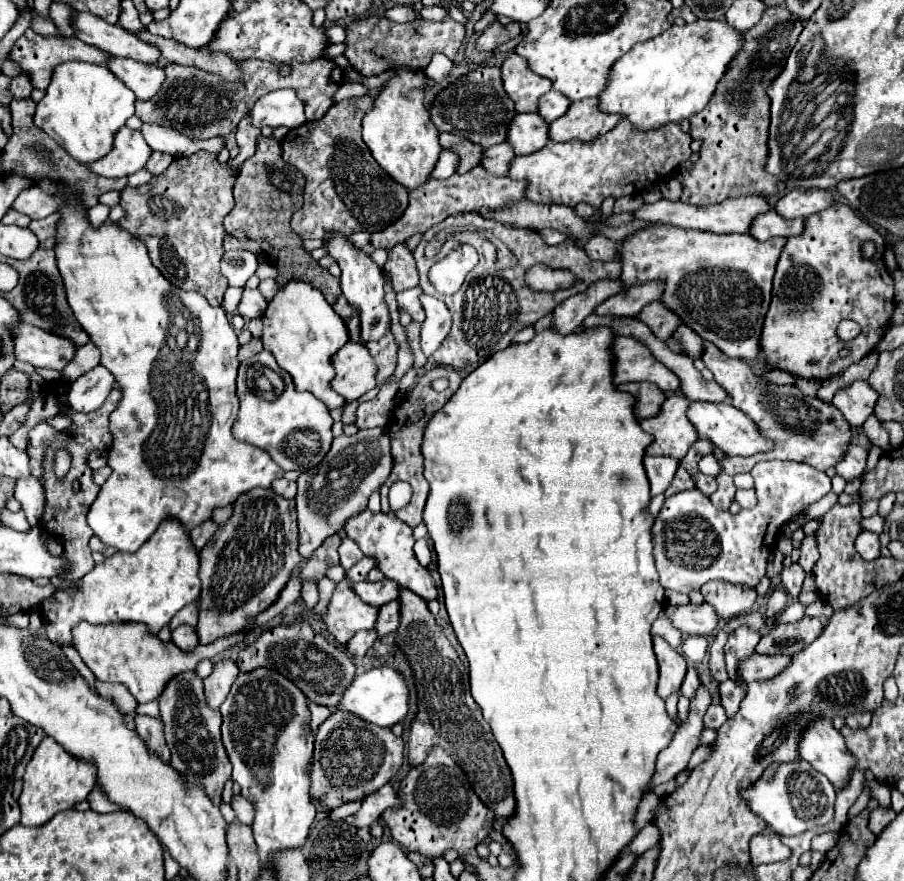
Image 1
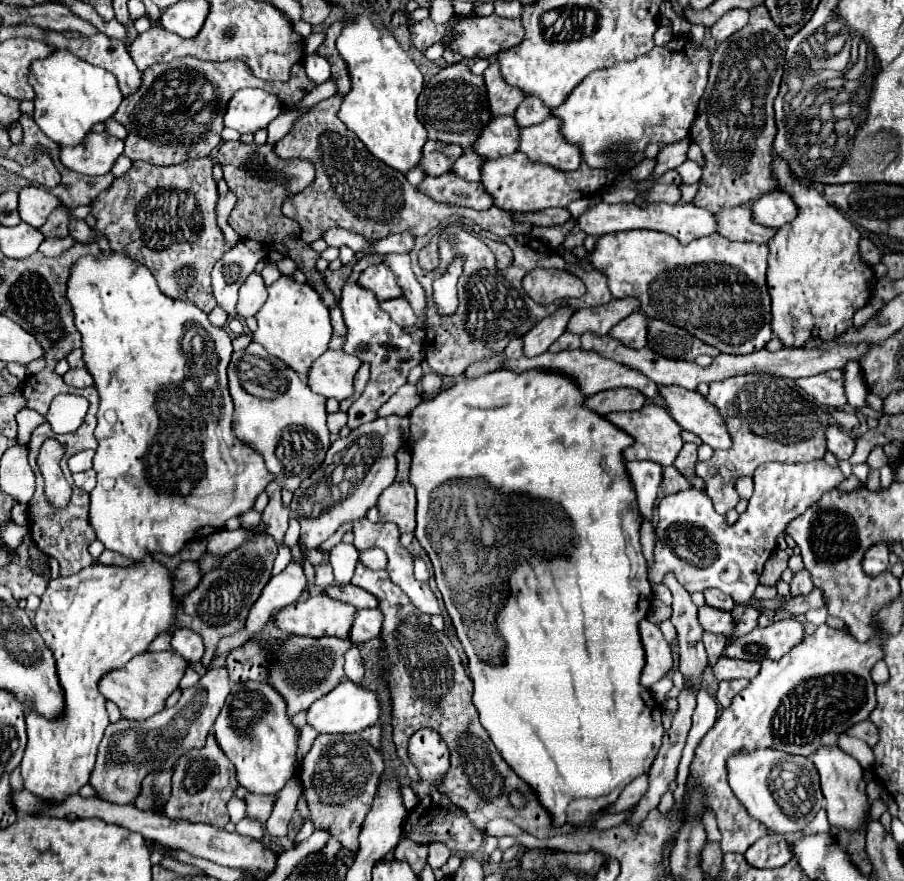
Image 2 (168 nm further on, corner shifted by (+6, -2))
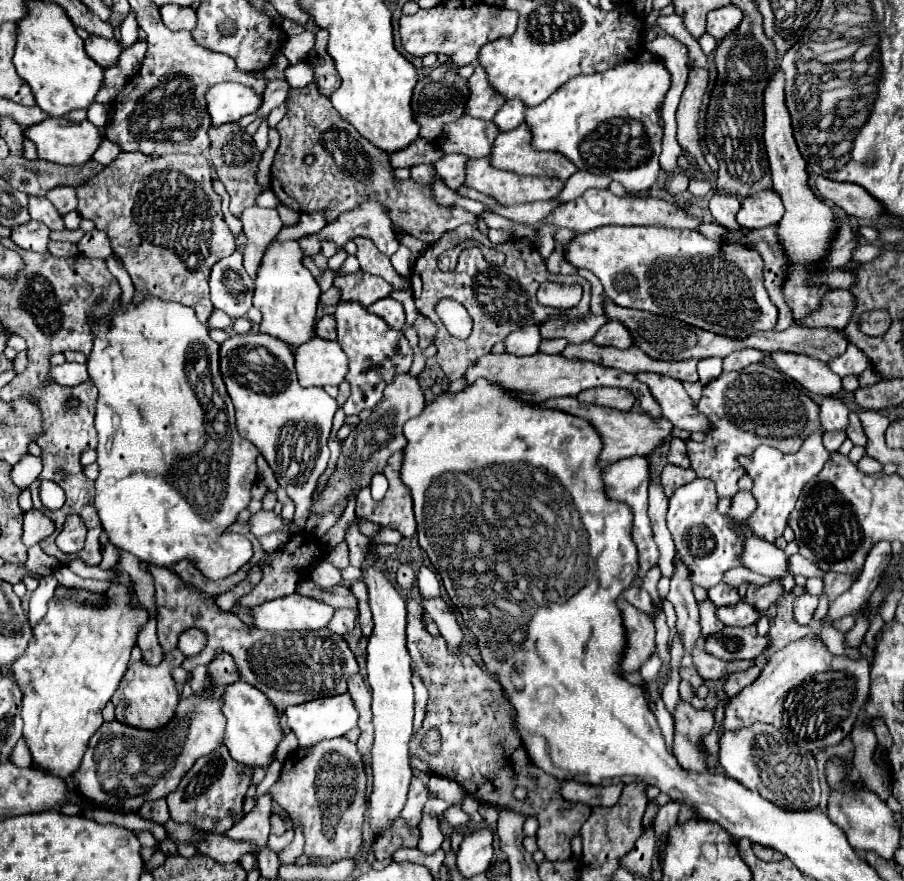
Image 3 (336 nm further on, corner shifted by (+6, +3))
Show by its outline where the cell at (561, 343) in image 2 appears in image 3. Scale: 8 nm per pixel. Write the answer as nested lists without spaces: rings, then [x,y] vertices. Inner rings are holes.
[[[544,340],[538,350],[544,354],[560,354],[564,348],[566,348],[564,340]]]

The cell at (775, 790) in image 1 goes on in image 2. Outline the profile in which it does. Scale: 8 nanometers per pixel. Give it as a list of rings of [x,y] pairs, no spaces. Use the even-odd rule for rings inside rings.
[[[760,751],[752,755],[734,755],[728,759],[728,783],[746,807],[748,815],[774,833],[798,833],[824,805],[820,779],[808,757],[788,755],[780,751]]]

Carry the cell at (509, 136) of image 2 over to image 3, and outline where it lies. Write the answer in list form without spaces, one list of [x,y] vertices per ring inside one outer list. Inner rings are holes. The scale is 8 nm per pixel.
[[[462,116],[444,126],[442,134],[434,140],[444,154],[464,154],[468,158],[486,158],[492,150],[492,140],[498,136],[496,126],[486,120]]]

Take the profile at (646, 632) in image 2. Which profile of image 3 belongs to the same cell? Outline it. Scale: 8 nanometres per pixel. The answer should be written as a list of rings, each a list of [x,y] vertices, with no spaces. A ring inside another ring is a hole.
[[[622,596],[616,600],[616,606],[622,614],[622,622],[624,622],[624,630],[626,630],[626,648],[624,648],[624,656],[620,660],[620,668],[626,672],[634,672],[638,670],[656,650],[654,644],[654,624],[652,620],[640,612],[638,608],[634,608],[632,604],[628,604]]]

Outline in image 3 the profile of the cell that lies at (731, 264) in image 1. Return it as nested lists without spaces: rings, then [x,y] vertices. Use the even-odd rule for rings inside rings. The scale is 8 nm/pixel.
[[[660,224],[640,228],[598,228],[586,234],[578,234],[574,240],[570,240],[570,244],[564,246],[564,258],[574,268],[586,268],[594,272],[600,278],[606,296],[624,308],[638,308],[662,316],[672,316],[722,336],[750,336],[752,332],[772,330],[776,326],[778,308],[772,304],[764,288],[762,256],[750,248],[708,240],[696,230],[680,230]]]

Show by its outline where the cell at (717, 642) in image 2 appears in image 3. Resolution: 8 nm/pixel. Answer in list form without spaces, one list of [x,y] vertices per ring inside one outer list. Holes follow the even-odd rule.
[[[704,600],[698,602],[700,606],[700,626],[702,626],[702,636],[710,636],[714,632],[720,632],[724,628],[724,624],[718,620],[716,616],[716,606],[712,604],[712,600]]]

